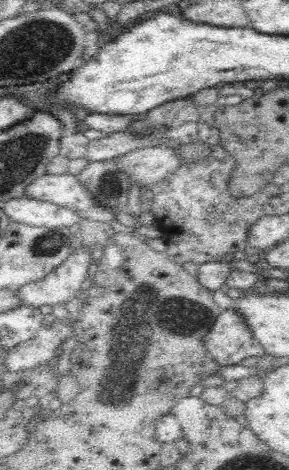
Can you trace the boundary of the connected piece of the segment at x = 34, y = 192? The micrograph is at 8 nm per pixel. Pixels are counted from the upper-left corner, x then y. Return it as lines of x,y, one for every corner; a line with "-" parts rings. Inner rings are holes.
69,172
59,175
47,173
28,185
23,197
60,205
76,212
81,219
106,223
115,221
115,213
97,205
84,185

